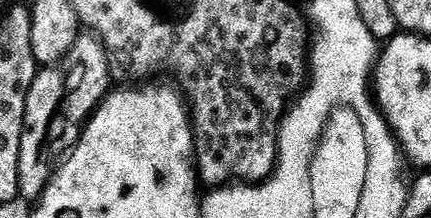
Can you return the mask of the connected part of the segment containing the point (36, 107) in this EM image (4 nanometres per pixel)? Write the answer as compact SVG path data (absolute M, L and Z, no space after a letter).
M82 34L58 64L42 67L38 71L27 96L25 133L21 136L19 150L19 180L24 199L40 201L49 181L77 147L89 117L109 95L109 60L110 53L96 35Z

